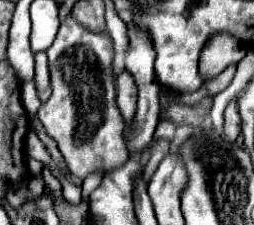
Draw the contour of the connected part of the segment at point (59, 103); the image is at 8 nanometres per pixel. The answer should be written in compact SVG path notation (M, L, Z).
M71 17L59 27L55 41L47 49L51 97L41 105L37 117L57 141L69 171L81 179L97 169L115 169L129 159L121 137L123 117L115 103L111 53L113 41L107 35L95 35Z

